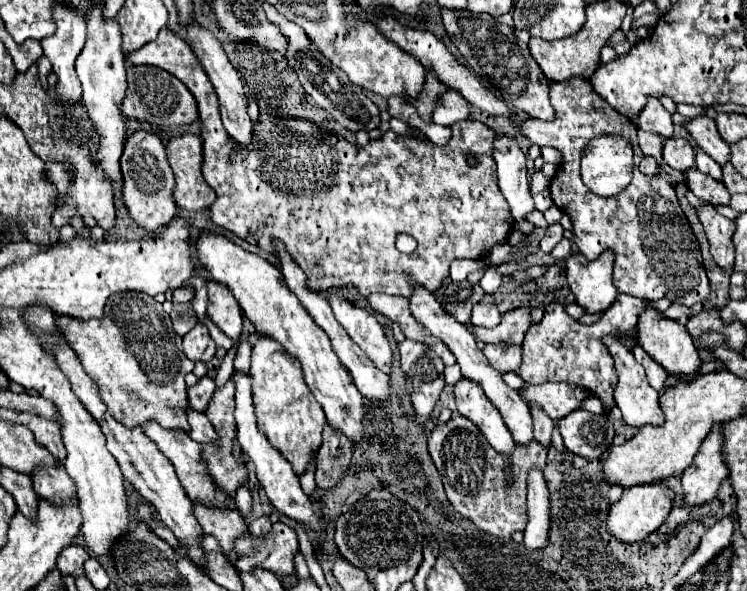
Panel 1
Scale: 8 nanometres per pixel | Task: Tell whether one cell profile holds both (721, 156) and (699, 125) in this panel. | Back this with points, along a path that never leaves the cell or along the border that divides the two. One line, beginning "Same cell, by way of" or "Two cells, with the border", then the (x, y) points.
Same cell, by way of (707, 145)

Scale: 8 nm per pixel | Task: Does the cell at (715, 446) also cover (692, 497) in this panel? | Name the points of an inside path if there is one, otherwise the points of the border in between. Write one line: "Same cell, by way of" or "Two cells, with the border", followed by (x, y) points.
Same cell, by way of (703, 473)

